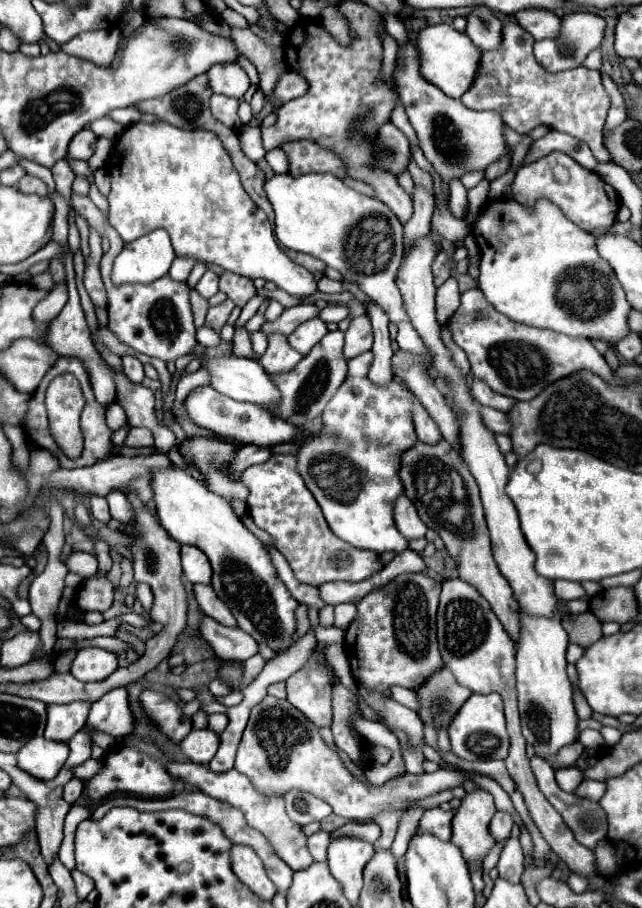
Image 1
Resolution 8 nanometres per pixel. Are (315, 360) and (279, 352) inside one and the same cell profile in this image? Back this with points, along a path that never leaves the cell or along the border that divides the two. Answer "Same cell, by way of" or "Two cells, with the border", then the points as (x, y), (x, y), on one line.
Two cells, with the border (271, 376), (288, 374), (290, 371), (295, 370), (296, 365), (302, 360), (303, 356)

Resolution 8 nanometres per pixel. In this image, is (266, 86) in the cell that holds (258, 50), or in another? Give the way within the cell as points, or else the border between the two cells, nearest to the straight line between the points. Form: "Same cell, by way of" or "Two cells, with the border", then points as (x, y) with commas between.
Same cell, by way of (267, 81)

